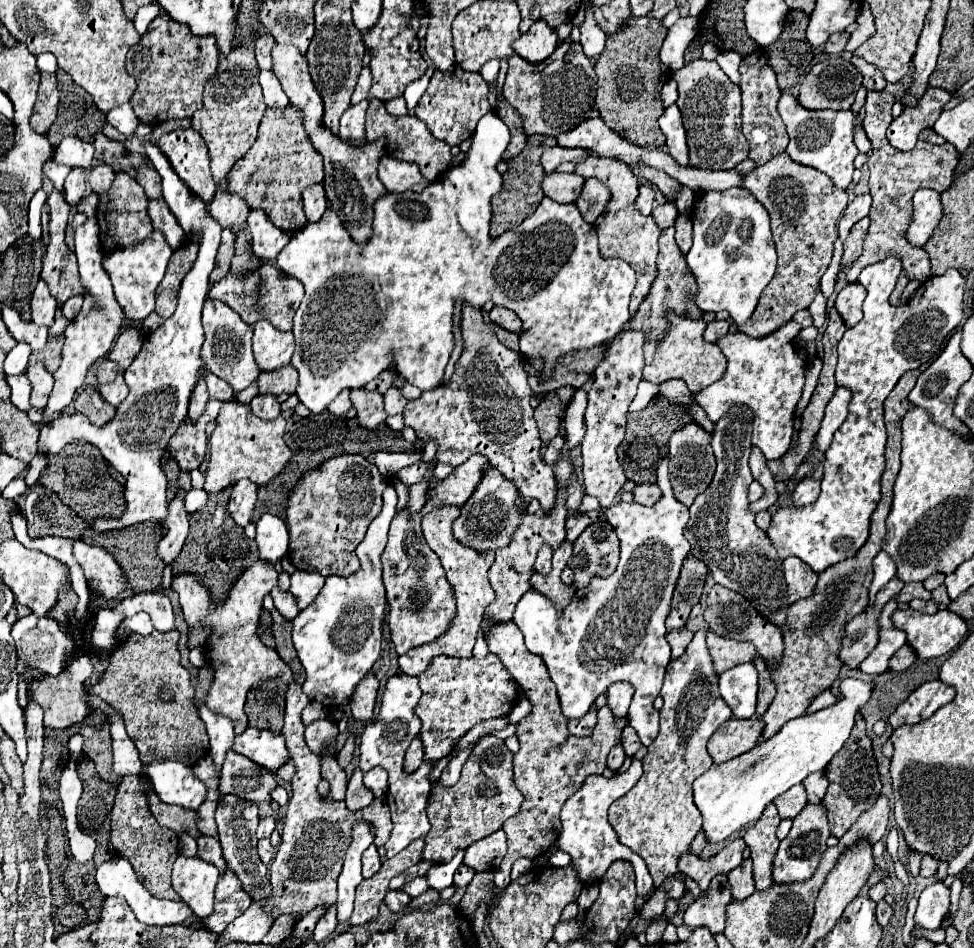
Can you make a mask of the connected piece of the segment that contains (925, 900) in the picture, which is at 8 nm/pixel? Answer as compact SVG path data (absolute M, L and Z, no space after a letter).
M934 882L926 886L918 898L918 910L914 914L914 930L938 930L948 914L950 886Z

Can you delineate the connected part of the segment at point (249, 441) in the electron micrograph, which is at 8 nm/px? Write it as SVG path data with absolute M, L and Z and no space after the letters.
M236 400L226 402L222 406L220 416L216 418L216 428L208 440L210 460L204 474L206 478L204 490L208 494L214 494L234 486L240 478L250 478L258 486L264 486L270 480L274 480L284 470L292 456L292 450L284 442L284 426L286 420L282 416L278 416L272 422L266 422L254 416L250 406L244 406Z

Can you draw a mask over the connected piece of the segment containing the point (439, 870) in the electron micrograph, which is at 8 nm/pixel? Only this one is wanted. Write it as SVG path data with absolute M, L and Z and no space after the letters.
M458 850L458 854L448 862L448 864L440 864L440 866L432 866L428 876L428 884L434 890L444 890L448 886L454 884L454 872L458 870L458 866L464 860L464 850Z

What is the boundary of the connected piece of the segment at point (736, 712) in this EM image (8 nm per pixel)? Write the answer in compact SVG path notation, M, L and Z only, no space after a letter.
M738 664L718 676L722 700L732 708L732 716L748 719L756 712L758 672L754 664Z

